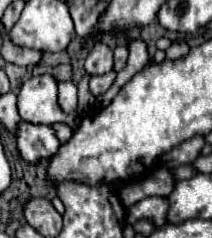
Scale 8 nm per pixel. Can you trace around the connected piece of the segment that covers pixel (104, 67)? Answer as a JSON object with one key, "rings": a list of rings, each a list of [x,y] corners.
{"rings":[[[101,43],[93,45],[91,53],[87,55],[85,69],[91,77],[93,75],[105,75],[107,71],[113,71],[113,51]]]}

